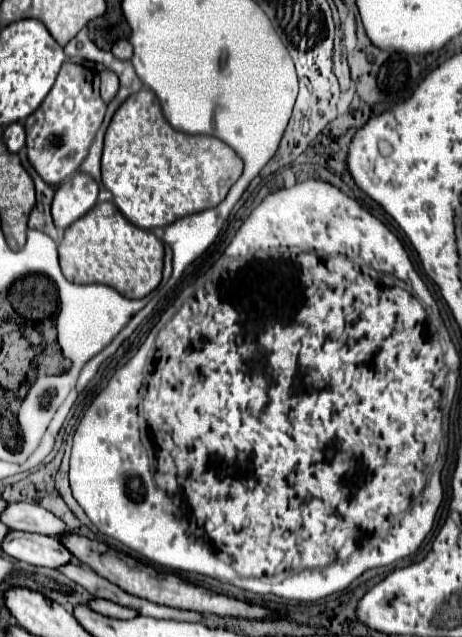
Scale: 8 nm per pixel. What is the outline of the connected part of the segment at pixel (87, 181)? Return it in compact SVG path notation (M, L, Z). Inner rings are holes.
M76 172L68 178L54 194L52 218L58 230L66 230L72 222L82 218L88 210L94 208L98 198L98 182L86 174Z

